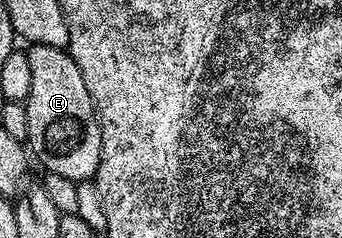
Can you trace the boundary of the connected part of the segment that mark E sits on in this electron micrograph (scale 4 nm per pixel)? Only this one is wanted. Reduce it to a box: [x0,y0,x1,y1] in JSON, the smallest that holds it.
[23,44,101,182]

